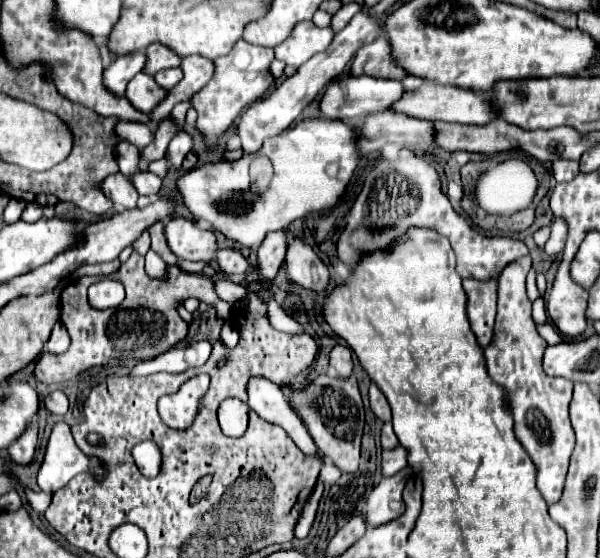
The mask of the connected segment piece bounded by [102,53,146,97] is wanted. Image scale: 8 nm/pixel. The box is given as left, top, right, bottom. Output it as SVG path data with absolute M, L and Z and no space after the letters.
M130 53L130 55L122 55L122 57L116 57L102 73L102 81L104 81L104 87L116 95L116 97L122 97L124 95L124 89L128 85L128 81L142 71L144 67L144 53Z

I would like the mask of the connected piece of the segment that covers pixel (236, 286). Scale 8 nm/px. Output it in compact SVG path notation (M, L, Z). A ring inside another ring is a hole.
M222 279L222 281L216 281L214 283L214 291L218 295L218 299L234 305L236 301L242 301L248 293L246 285L240 285L240 283L234 283L234 281L228 281L228 279Z

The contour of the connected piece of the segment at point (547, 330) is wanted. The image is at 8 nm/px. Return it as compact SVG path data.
M546 323L546 325L538 325L538 333L546 339L548 345L558 345L558 343L562 341L560 333L558 333L550 323Z

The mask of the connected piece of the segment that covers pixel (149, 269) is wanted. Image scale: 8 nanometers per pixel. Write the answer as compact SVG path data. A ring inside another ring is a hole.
M148 251L146 253L146 273L152 277L152 279L168 279L168 265L154 253L154 251Z

